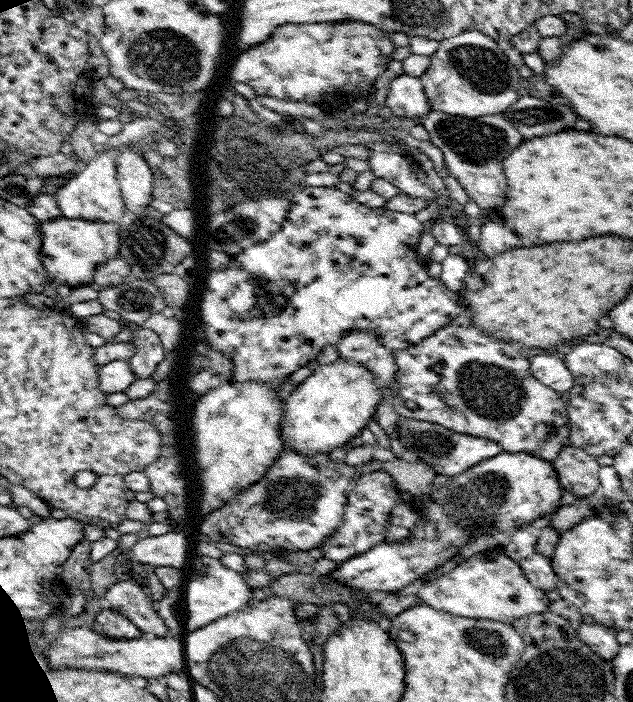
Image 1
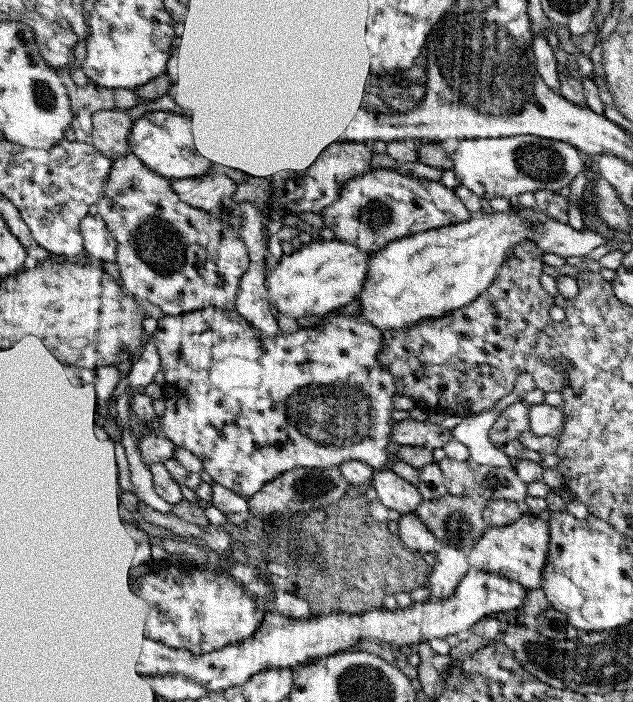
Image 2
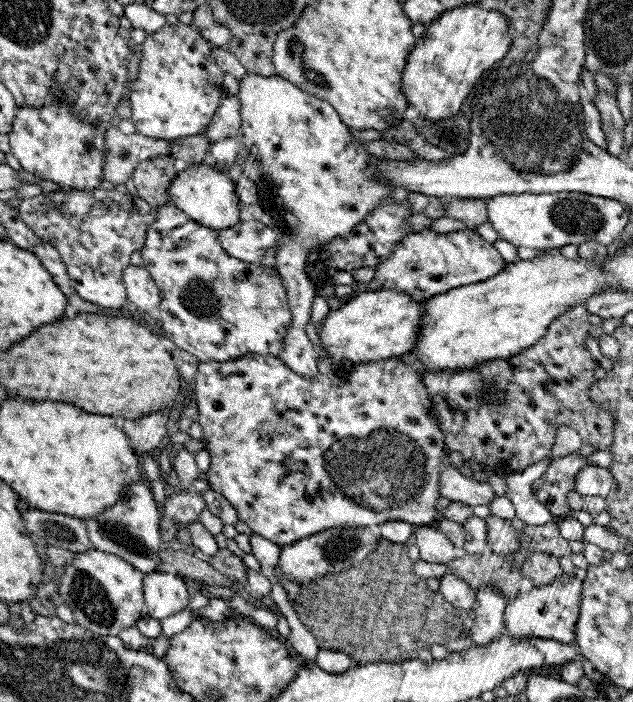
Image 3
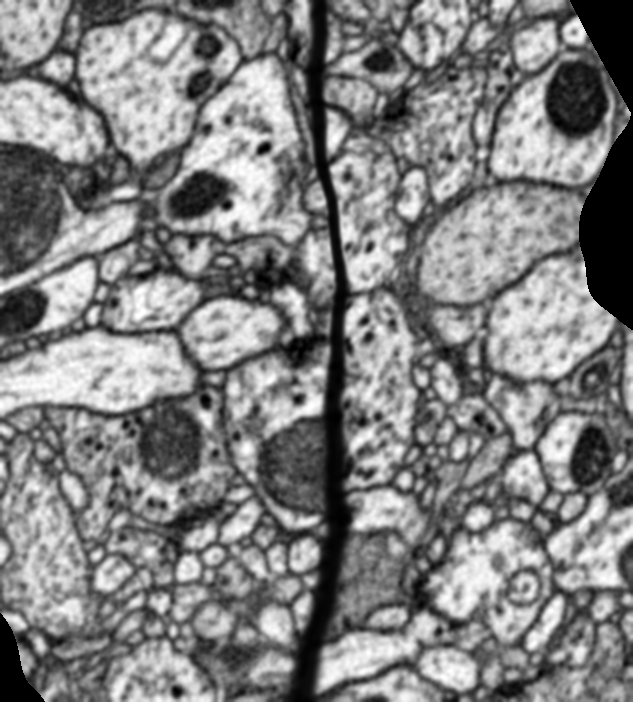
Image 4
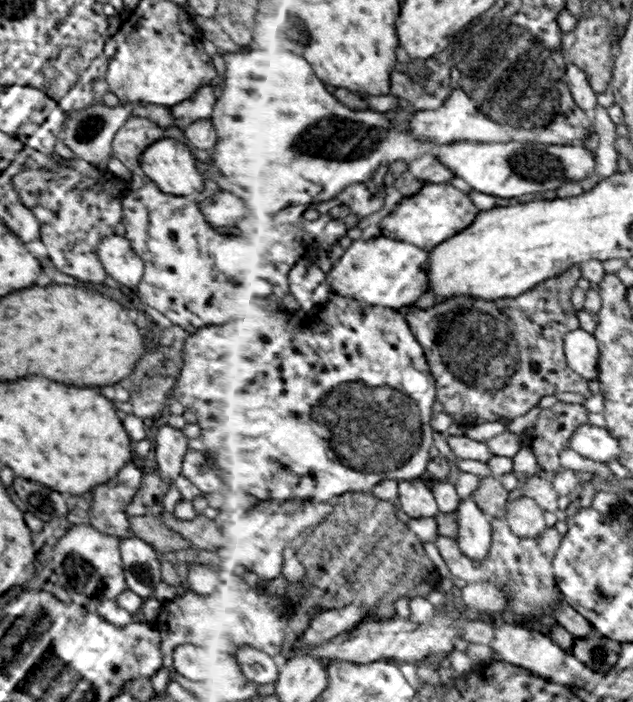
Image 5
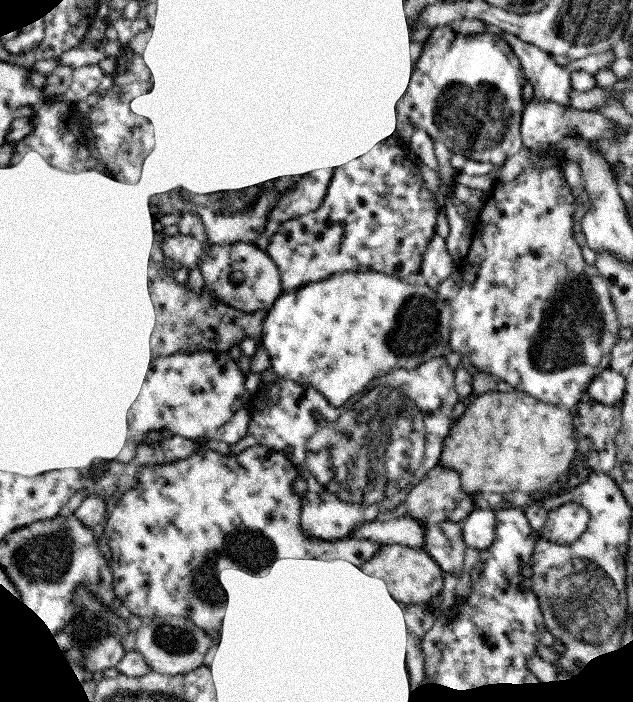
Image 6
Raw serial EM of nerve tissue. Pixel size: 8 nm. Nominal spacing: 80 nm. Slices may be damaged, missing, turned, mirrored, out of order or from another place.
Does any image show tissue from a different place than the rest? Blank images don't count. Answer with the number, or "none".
6

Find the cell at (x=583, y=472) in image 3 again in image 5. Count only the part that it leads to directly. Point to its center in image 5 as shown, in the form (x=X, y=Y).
(x=595, y=443)

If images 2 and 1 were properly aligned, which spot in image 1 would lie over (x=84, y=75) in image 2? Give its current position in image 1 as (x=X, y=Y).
(x=626, y=516)

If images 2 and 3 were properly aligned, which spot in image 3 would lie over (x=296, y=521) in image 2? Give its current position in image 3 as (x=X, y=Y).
(x=335, y=575)

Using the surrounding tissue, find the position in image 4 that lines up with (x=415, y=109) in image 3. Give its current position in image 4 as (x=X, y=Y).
(x=111, y=153)

